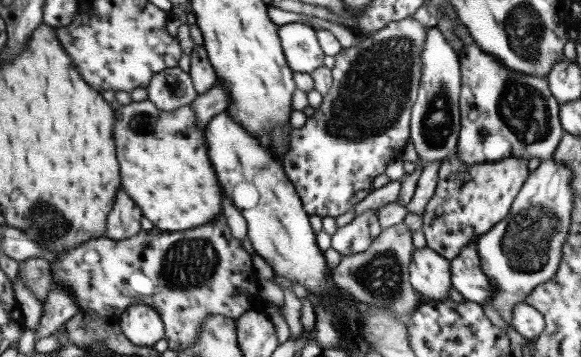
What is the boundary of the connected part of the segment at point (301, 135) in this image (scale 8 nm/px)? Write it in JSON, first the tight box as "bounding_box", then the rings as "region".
{"bounding_box":[281,16,428,218],"region":[[[409,16],[386,24],[370,36],[361,37],[352,47],[343,47],[336,54],[331,90],[322,98],[321,106],[313,116],[307,118],[305,126],[291,131],[289,150],[281,158],[287,179],[309,216],[336,218],[349,212],[371,194],[374,179],[385,172],[388,162],[402,157],[410,140],[412,106],[418,97],[421,53],[428,28]]]}

